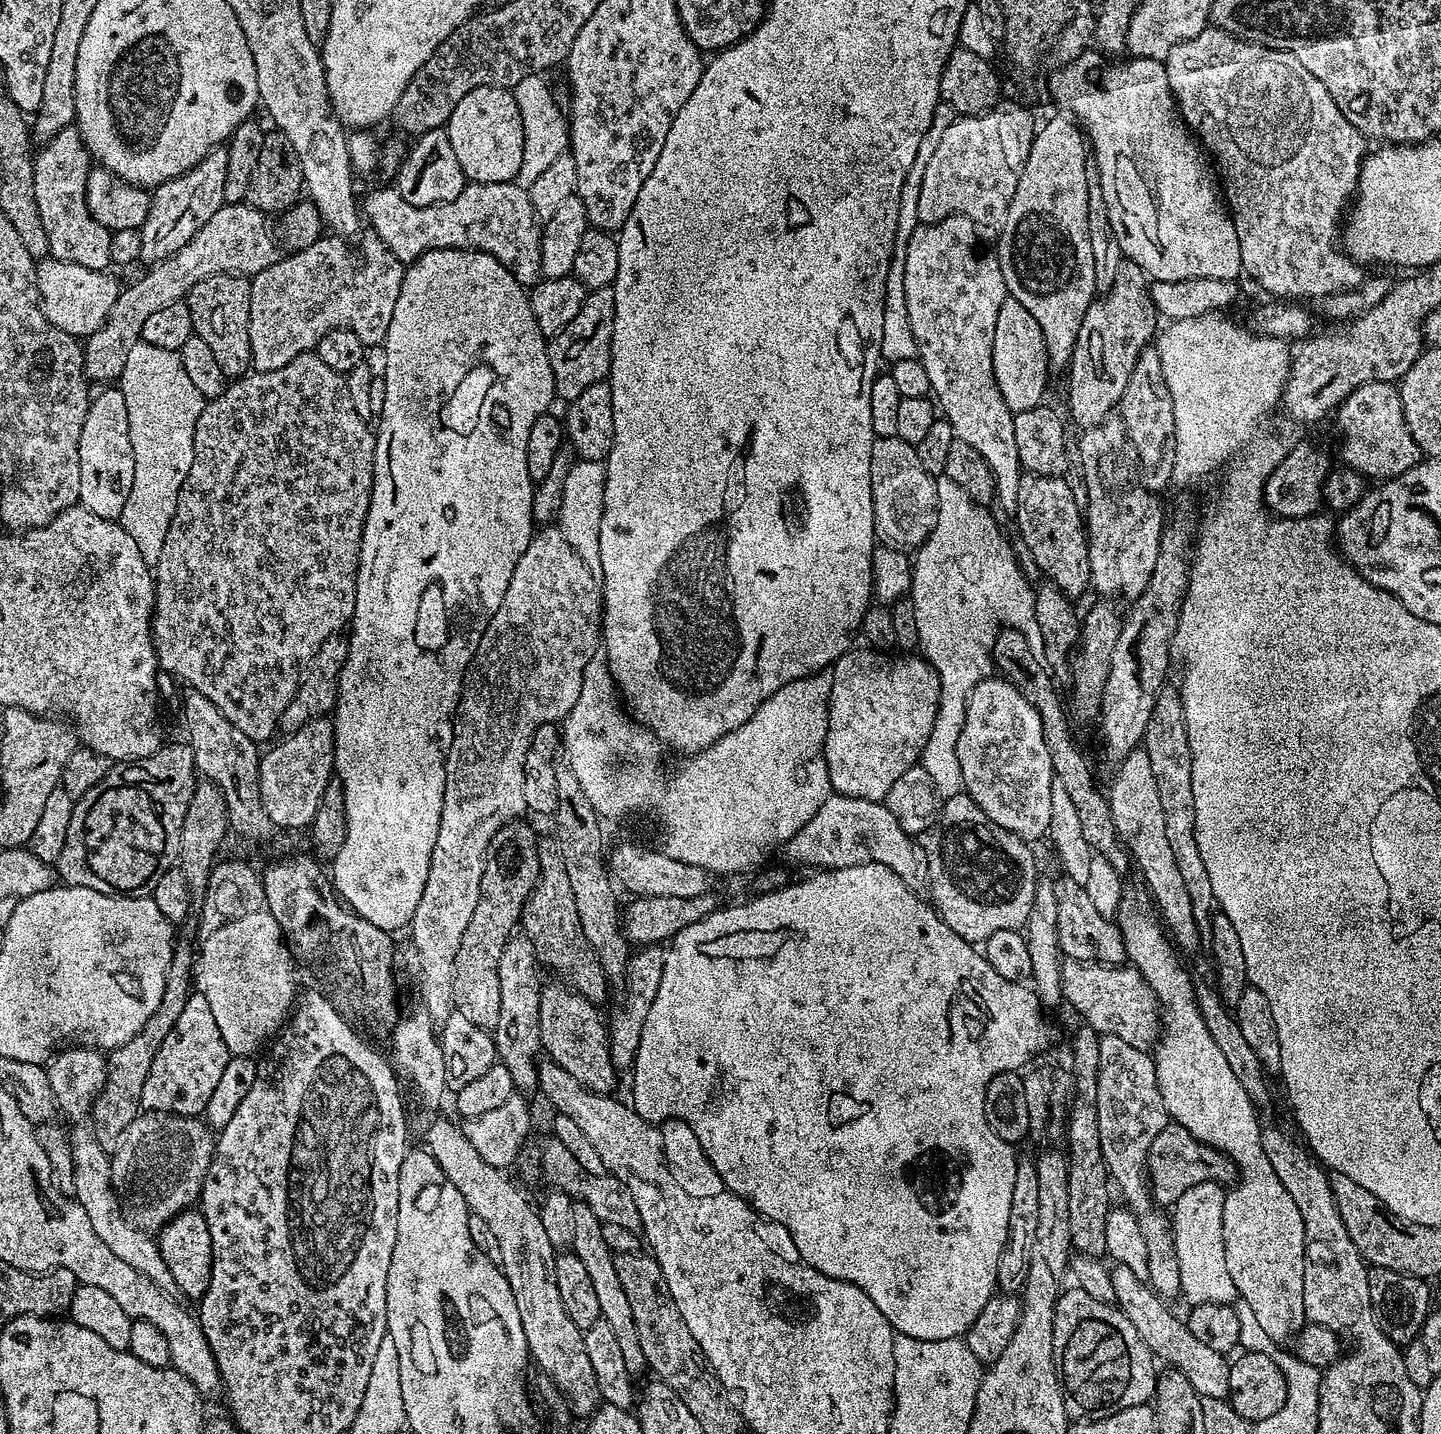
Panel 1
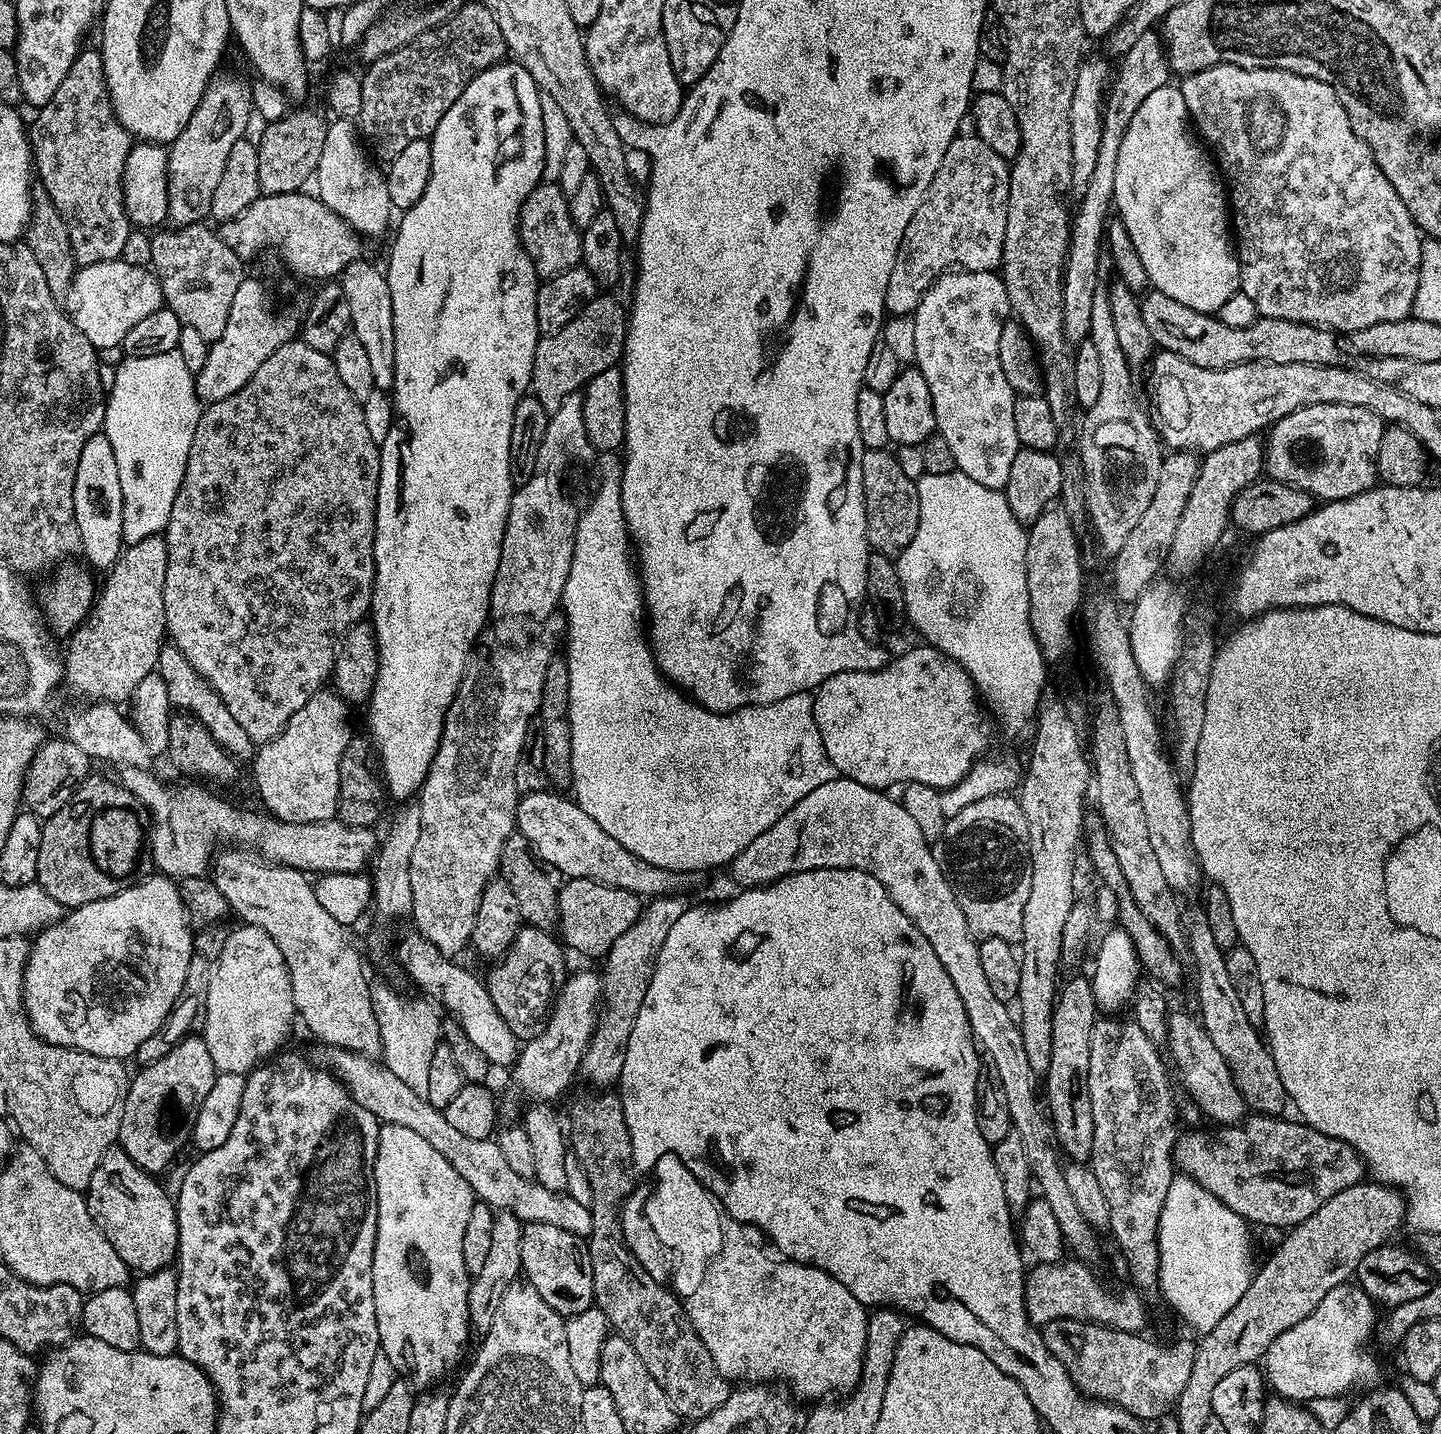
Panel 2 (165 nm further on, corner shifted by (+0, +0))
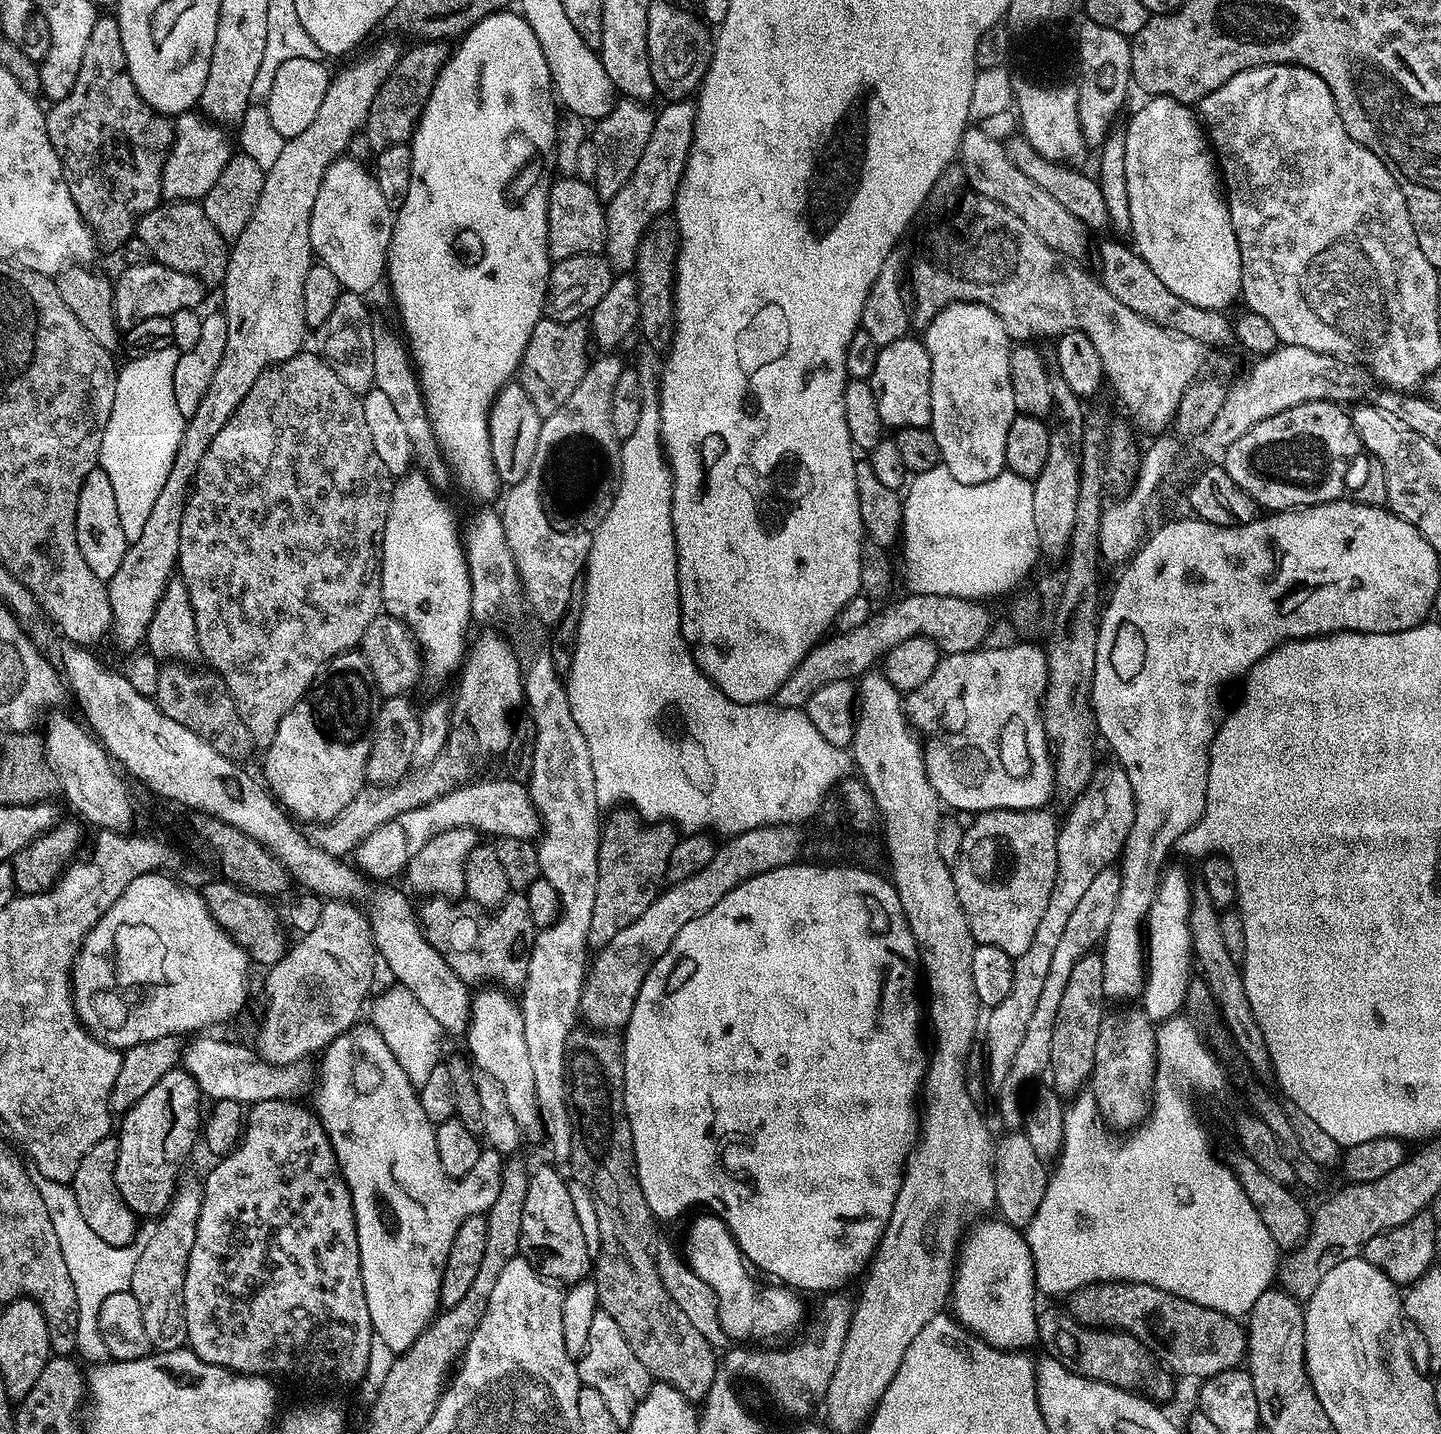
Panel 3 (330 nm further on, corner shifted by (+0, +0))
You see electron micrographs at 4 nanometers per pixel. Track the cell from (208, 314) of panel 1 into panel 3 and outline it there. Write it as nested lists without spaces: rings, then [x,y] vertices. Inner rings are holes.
[[[195,200],[161,203],[159,208],[150,210],[140,219],[135,235],[150,246],[155,263],[197,276],[208,286],[223,281],[228,269],[230,244],[218,234],[218,230],[214,230],[214,222],[206,218],[203,203]]]

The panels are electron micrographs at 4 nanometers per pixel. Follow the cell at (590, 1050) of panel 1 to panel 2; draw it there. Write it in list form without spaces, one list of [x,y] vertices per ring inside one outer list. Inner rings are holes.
[[[524,926],[503,957],[493,963],[496,965],[492,973],[486,976],[488,993],[498,1014],[502,1014],[506,1026],[521,1041],[531,1040],[548,1023],[554,997],[566,979],[563,951],[561,941],[551,931]]]

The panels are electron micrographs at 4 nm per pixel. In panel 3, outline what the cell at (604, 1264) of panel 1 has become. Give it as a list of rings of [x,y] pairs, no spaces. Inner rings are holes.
[[[484,986],[479,989],[480,992],[471,997],[470,1015],[468,1018],[468,1030],[466,1039],[468,1039],[468,1052],[472,1055],[471,1063],[481,1068],[483,1075],[487,1079],[493,1080],[500,1088],[506,1104],[510,1108],[511,1117],[517,1123],[521,1137],[525,1141],[544,1140],[544,1124],[541,1122],[540,1111],[538,1110],[538,1100],[534,1098],[534,1074],[530,1071],[530,1061],[526,1051],[526,1030],[524,1029],[524,1019],[520,1013],[520,1005],[515,999],[512,1000],[507,991],[501,990],[495,986]]]

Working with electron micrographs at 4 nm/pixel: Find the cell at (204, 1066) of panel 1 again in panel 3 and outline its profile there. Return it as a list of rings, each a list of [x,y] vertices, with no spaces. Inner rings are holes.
[[[177,1066],[160,1079],[129,1112],[123,1113],[121,1120],[124,1121],[121,1124],[119,1121],[118,1124],[120,1149],[116,1155],[116,1185],[126,1206],[130,1206],[130,1210],[138,1218],[159,1218],[170,1206],[172,1196],[176,1193],[176,1185],[180,1183],[185,1171],[184,1163],[187,1162],[192,1147],[198,1144],[198,1137],[202,1132],[200,1100],[202,1101],[202,1093],[192,1075],[185,1072],[183,1067]]]

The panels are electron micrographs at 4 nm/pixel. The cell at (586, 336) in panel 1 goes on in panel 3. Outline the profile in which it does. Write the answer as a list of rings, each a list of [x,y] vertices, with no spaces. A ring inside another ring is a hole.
[[[542,318],[536,323],[522,354],[518,383],[530,394],[530,402],[534,402],[540,416],[554,414],[554,410],[574,394],[574,386],[582,382],[590,363],[588,344],[590,346],[590,328],[584,320],[558,322]]]

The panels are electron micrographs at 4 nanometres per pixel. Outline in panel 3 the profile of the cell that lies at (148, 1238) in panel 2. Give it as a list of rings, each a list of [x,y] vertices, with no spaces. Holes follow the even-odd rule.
[[[115,1135],[102,1138],[86,1158],[78,1166],[78,1174],[74,1174],[71,1188],[74,1196],[78,1198],[79,1209],[86,1218],[86,1223],[102,1238],[103,1242],[108,1242],[110,1246],[122,1247],[133,1243],[137,1239],[136,1224],[138,1217],[126,1206],[122,1194],[116,1185],[116,1155],[120,1149],[120,1141]]]

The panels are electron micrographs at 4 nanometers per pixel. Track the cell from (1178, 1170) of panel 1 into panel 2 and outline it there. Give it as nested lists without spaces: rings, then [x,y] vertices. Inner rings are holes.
[[[1252,1114],[1239,1126],[1217,1127],[1213,1136],[1188,1130],[1185,1136],[1184,1133],[1177,1135],[1176,1147],[1172,1149],[1175,1167],[1198,1182],[1198,1186],[1210,1190],[1218,1202],[1230,1206],[1230,1210],[1234,1210],[1234,1214],[1241,1216],[1249,1225],[1265,1224],[1268,1228],[1291,1230],[1306,1222],[1306,1218],[1310,1218],[1318,1206],[1334,1198],[1334,1194],[1361,1183],[1366,1176],[1366,1165],[1354,1146],[1338,1138],[1330,1138],[1306,1123],[1284,1119]]]

